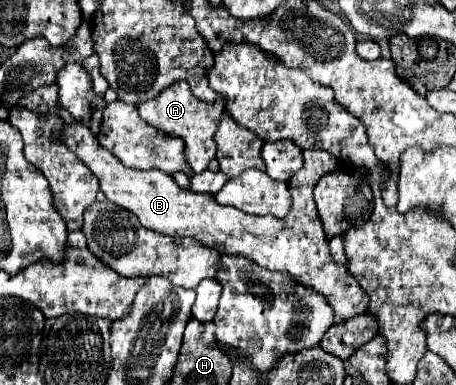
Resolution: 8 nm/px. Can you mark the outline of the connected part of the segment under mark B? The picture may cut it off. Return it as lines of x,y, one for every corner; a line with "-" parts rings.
52,83
38,87
36,91
20,99
16,105
36,111
40,115
54,113
56,117
60,117
64,121
60,141
96,175
96,179
100,181
100,191
106,195
106,199
118,207
132,211
146,229
170,237
194,237
196,241
216,249
218,253
230,253
230,255
244,253
264,269
288,271
298,283
304,283
306,287
320,291
332,305
338,321
352,319
368,309
368,295
364,293
364,289
356,283
356,279
352,279
352,275
344,265
332,261
328,249
328,237
322,229
322,221
318,217
312,199
312,191
320,181
320,175
326,175
328,171
332,171
332,167
338,167
332,155
318,149
304,151
304,167
296,171
296,175
292,175
292,179
288,181
292,193
290,213
284,219
276,219
274,215
258,217
244,213
236,207
220,205
210,193
184,191
176,185
174,177
162,171
132,171
124,167
114,155
108,155
108,151
104,151
104,147
98,145
98,139
94,137
92,131
88,131
88,127
76,123
76,119
72,119
68,111
58,109
56,99
58,99
58,89

